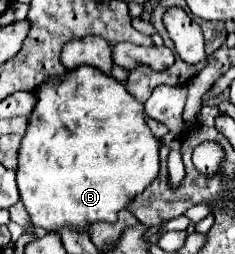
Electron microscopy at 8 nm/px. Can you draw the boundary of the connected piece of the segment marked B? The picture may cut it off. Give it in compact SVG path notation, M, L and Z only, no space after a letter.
M79 66L67 72L63 80L43 84L35 90L39 98L33 116L29 118L27 134L19 148L17 186L19 196L31 216L31 222L47 232L73 228L87 232L95 222L115 224L117 214L135 200L159 172L161 140L151 134L143 118L143 104L137 102L121 82L91 66Z

